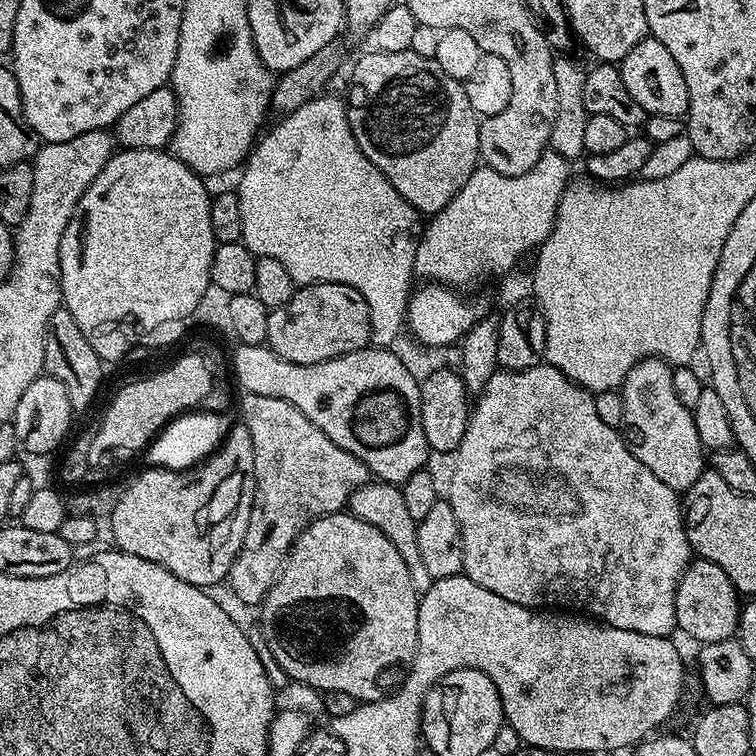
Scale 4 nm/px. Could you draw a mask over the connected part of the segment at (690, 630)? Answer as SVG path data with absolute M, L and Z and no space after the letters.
M693 559L688 569L678 582L678 590L674 598L674 614L677 629L685 632L697 645L710 642L722 642L733 639L736 635L738 618L740 617L741 593L726 578L726 574L714 562Z

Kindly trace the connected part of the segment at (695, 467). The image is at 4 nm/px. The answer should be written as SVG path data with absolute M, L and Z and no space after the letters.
M647 356L626 374L618 391L624 407L622 435L630 454L634 454L654 478L666 482L670 490L683 494L706 470L706 449L698 438L692 409L682 406L678 394L674 394L672 370L673 365L660 357Z

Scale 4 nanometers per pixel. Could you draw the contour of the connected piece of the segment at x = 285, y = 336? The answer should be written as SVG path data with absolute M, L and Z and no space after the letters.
M306 284L297 287L286 306L268 313L270 330L267 347L295 364L317 364L342 354L367 348L371 338L370 310L366 298L350 286L340 284Z

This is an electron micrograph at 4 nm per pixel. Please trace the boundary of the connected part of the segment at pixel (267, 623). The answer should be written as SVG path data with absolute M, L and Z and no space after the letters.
M345 510L335 512L329 516L318 518L314 523L309 524L304 532L292 543L292 550L280 575L272 584L272 589L266 594L263 604L259 605L260 632L264 635L264 644L268 647L270 655L276 659L276 664L285 672L289 681L297 684L308 684L312 688L319 689L321 693L328 691L345 691L358 702L369 700L380 700L383 696L389 696L400 687L405 678L408 667L412 665L412 659L416 653L418 642L418 606L420 596L414 590L414 582L410 582L410 570L406 570L406 562L402 562L402 554L394 550L394 542L382 534L370 522L362 522L362 518L353 516Z

